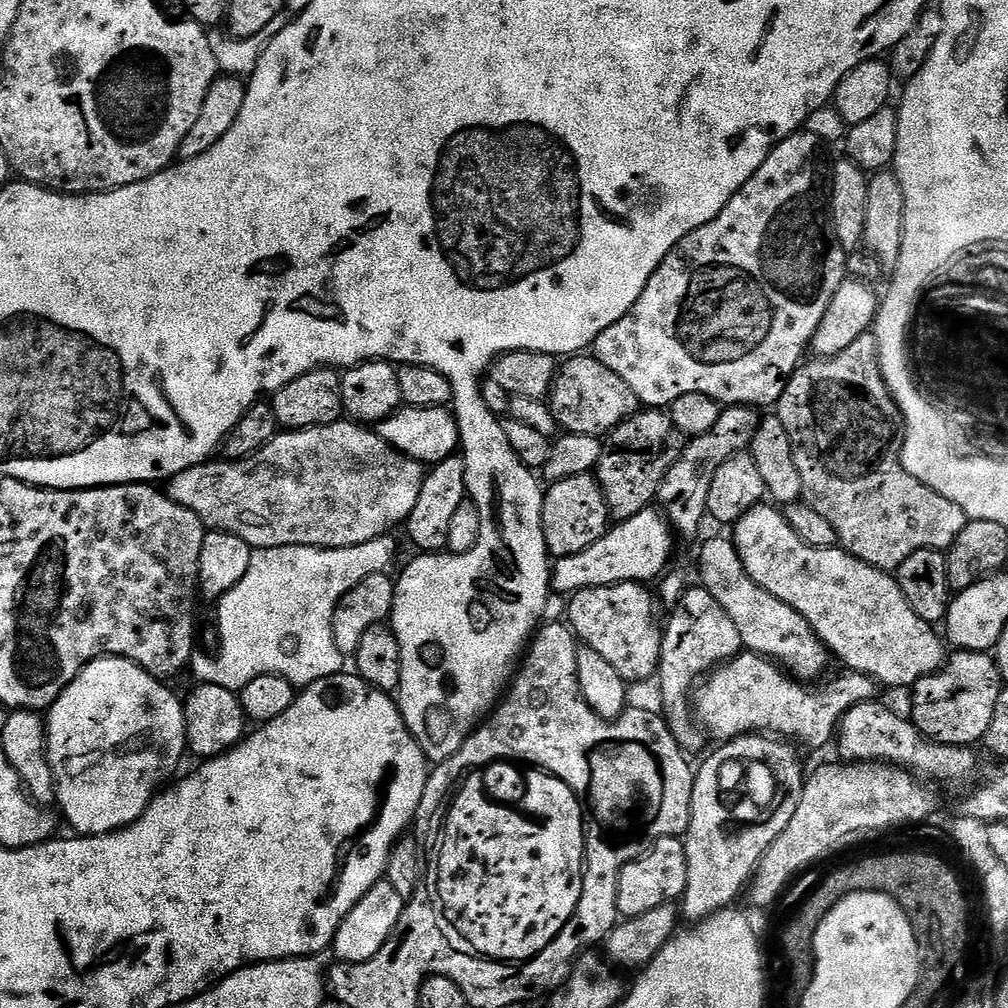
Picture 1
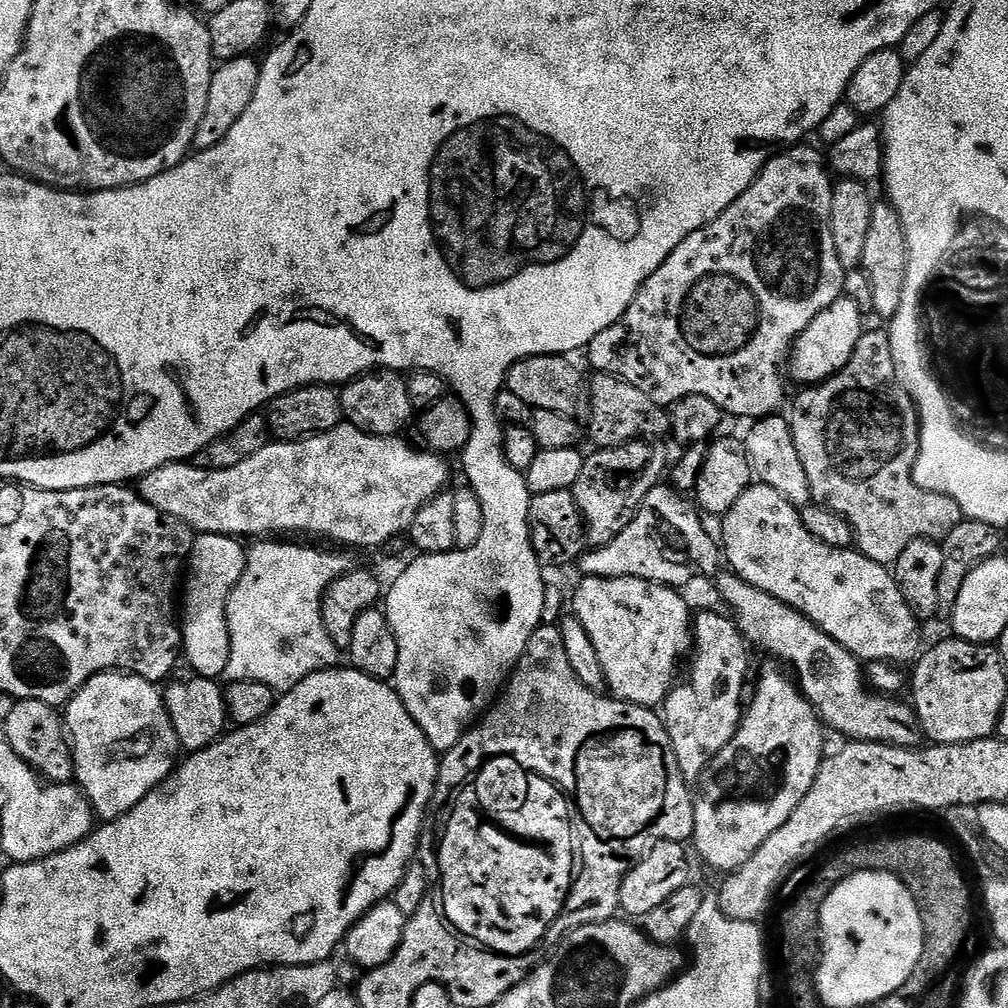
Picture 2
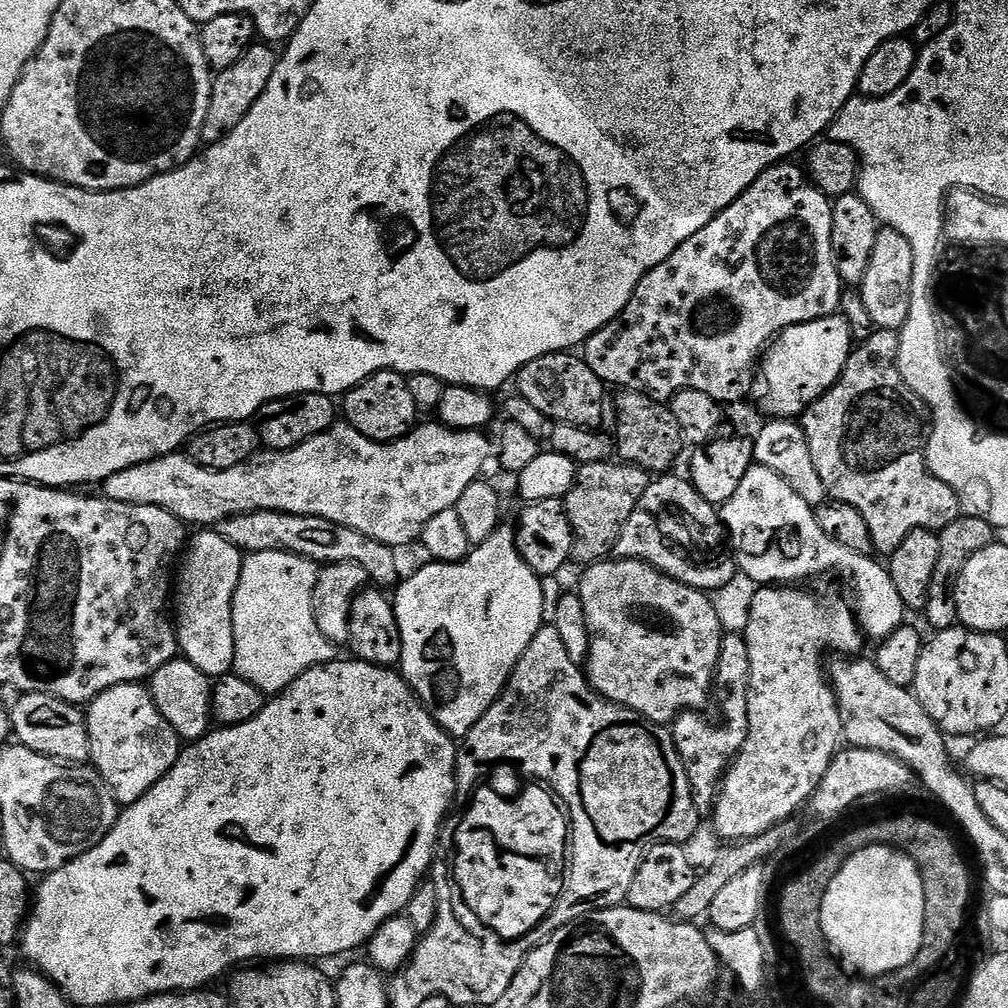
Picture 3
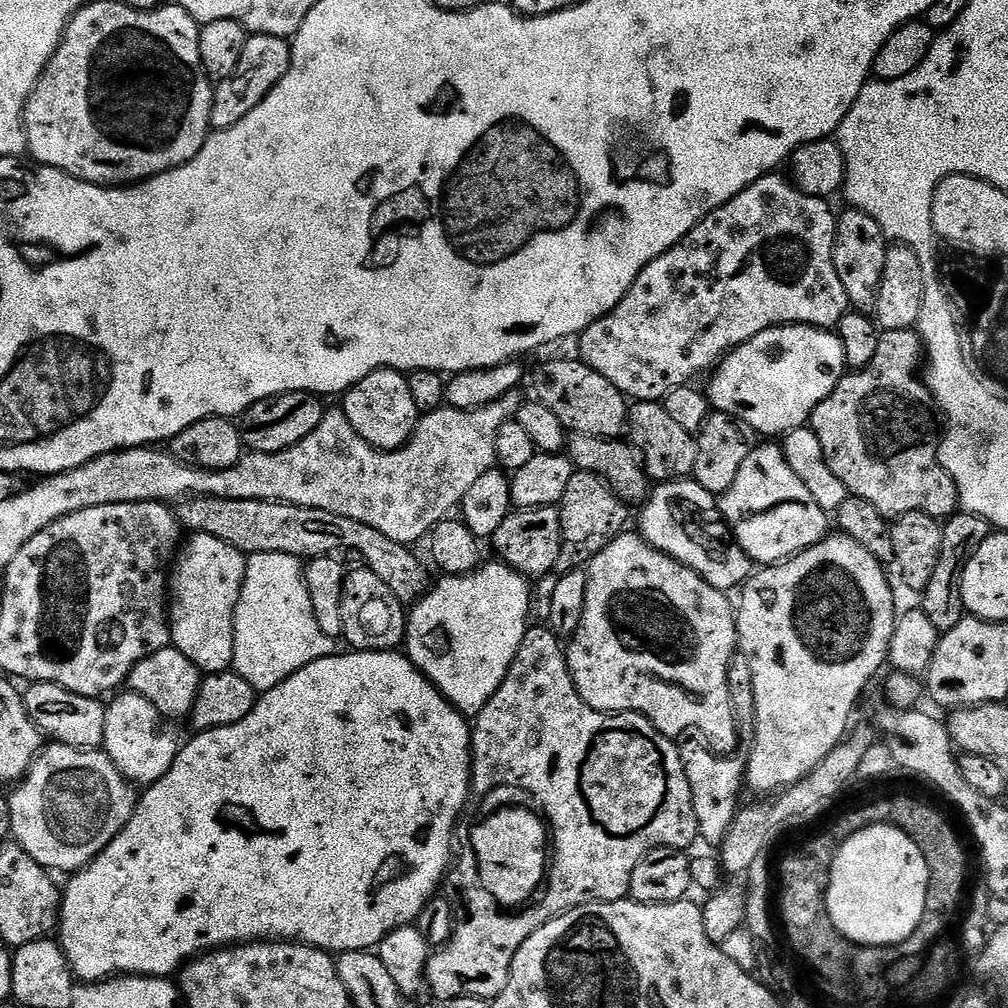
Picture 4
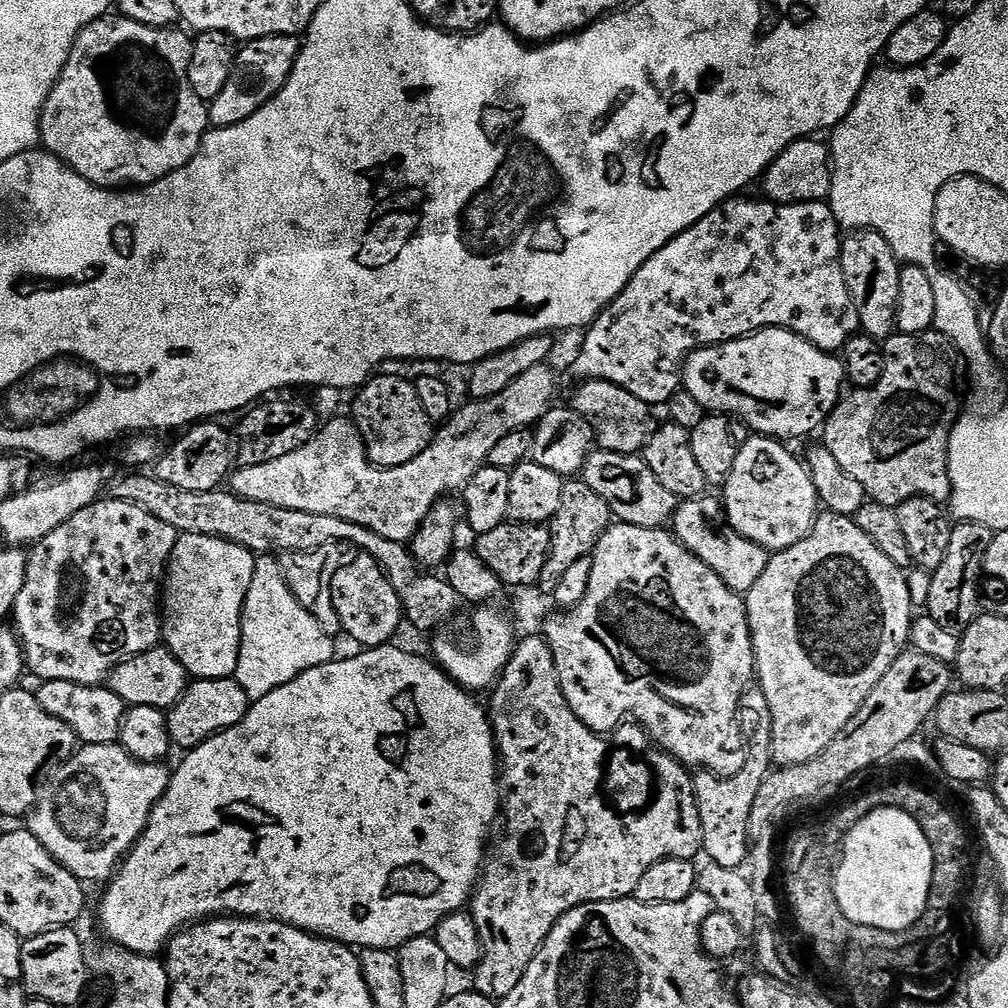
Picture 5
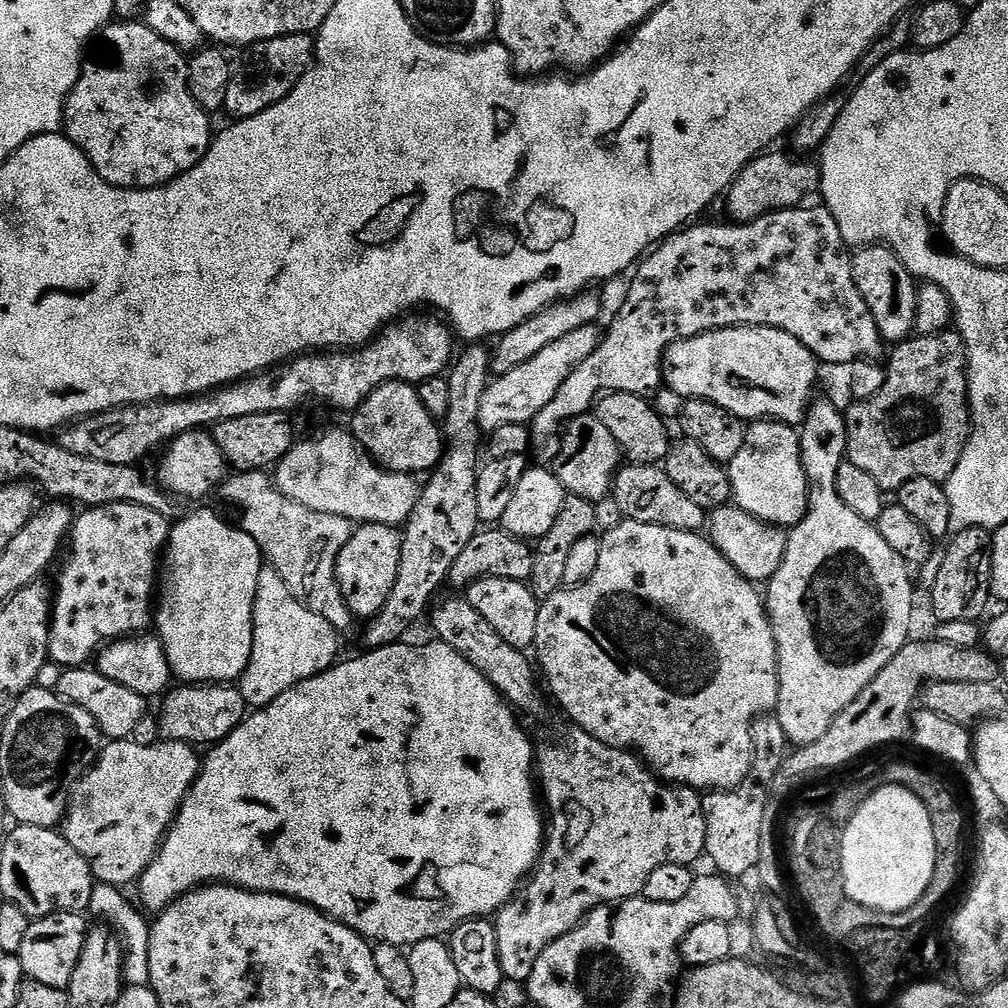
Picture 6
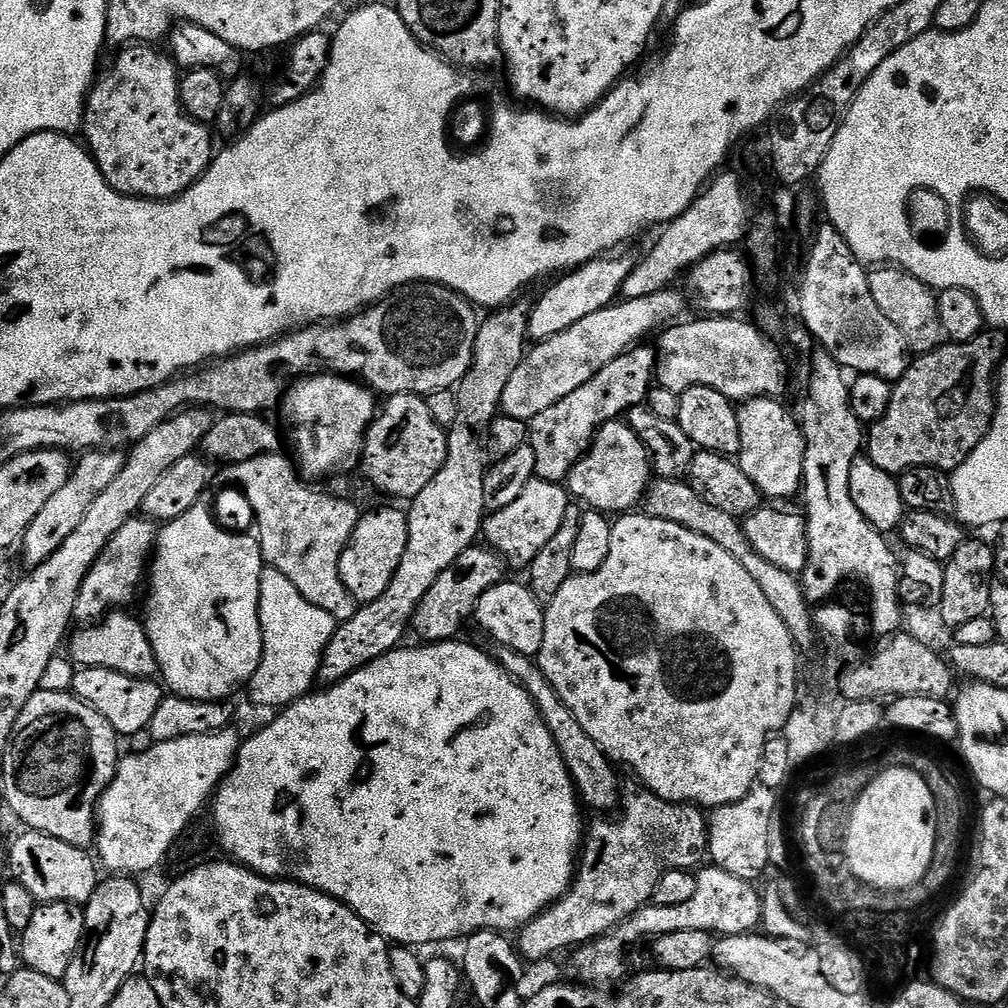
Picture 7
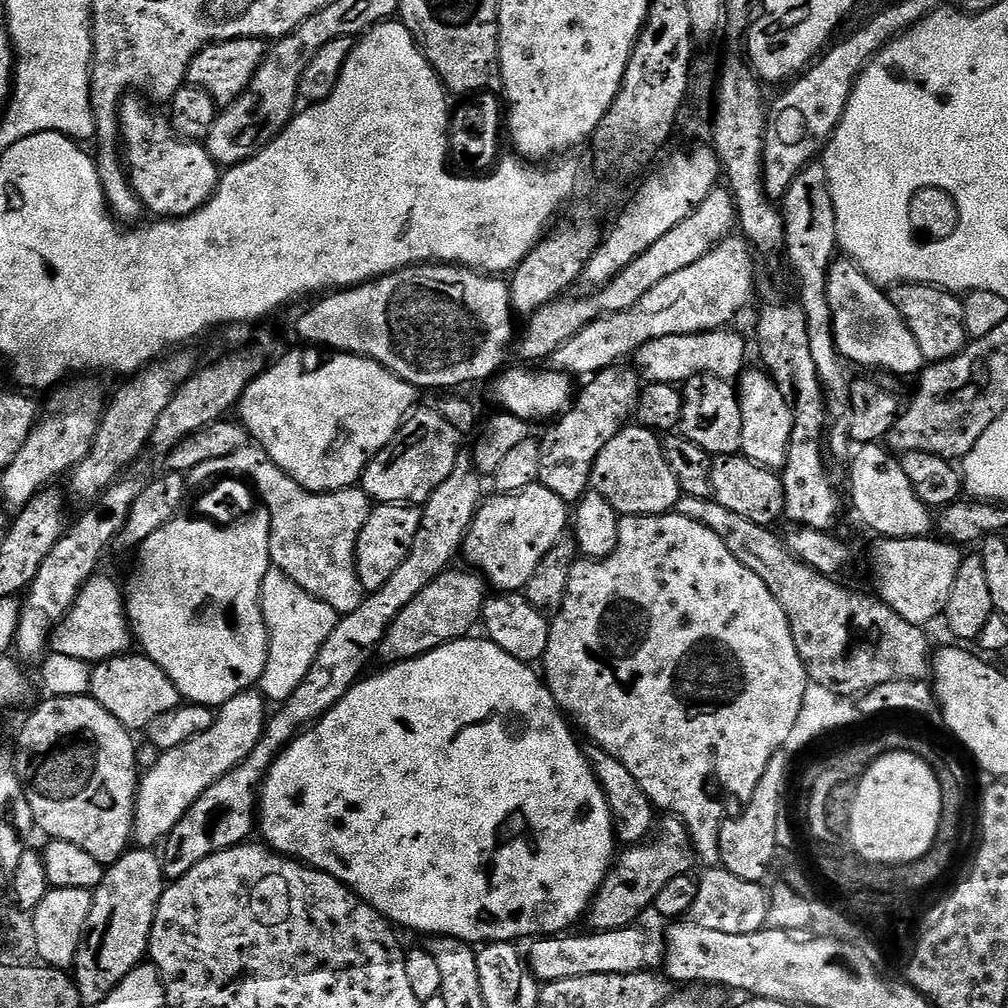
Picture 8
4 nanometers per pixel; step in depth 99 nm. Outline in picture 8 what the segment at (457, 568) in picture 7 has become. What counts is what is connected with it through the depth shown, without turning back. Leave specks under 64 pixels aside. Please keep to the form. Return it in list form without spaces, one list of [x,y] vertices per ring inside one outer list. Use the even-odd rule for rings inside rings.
[[[449,570],[442,573],[426,590],[422,590],[392,620],[384,640],[378,645],[378,656],[384,659],[385,665],[399,664],[401,660],[413,660],[435,648],[449,644],[451,640],[462,640],[469,635],[472,627],[477,627],[484,611],[486,584],[475,571]]]

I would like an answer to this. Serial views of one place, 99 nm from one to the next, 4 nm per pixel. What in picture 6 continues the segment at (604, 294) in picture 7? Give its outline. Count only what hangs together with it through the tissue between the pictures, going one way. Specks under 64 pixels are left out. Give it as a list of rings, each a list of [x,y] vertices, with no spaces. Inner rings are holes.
[[[585,290],[578,296],[570,300],[559,300],[548,308],[543,308],[538,314],[526,318],[514,330],[505,332],[499,337],[492,358],[492,370],[496,376],[506,374],[514,370],[514,366],[522,366],[522,362],[530,362],[530,358],[535,358],[541,350],[546,350],[546,346],[551,346],[553,342],[558,342],[558,338],[566,338],[566,334],[574,334],[574,330],[593,327],[600,316],[600,296],[596,290]]]

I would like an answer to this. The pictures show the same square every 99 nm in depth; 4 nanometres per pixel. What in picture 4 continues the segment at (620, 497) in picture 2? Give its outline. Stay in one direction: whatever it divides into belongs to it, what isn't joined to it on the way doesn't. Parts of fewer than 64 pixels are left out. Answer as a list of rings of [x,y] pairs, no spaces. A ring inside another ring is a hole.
[[[573,471],[566,494],[559,505],[562,518],[562,550],[555,566],[557,573],[572,572],[584,568],[609,542],[625,531],[629,505],[625,504],[603,476],[594,472]]]

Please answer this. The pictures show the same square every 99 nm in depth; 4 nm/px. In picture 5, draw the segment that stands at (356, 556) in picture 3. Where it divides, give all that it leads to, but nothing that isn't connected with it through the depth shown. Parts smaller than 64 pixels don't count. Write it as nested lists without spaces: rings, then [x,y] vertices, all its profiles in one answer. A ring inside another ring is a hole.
[[[152,474],[128,475],[132,476],[126,477],[117,486],[115,499],[142,506],[142,510],[154,514],[154,518],[162,518],[166,526],[174,526],[178,534],[221,536],[223,540],[249,548],[254,554],[313,552],[319,548],[336,546],[332,544],[340,544],[343,540],[357,544],[361,553],[374,557],[382,566],[384,573],[388,575],[390,586],[394,586],[398,594],[407,623],[409,620],[420,632],[435,633],[440,630],[435,628],[450,623],[455,618],[456,611],[462,607],[458,590],[454,590],[454,586],[450,586],[450,582],[443,575],[429,574],[421,570],[408,544],[390,542],[390,538],[382,538],[360,524],[333,516],[306,514],[302,510],[286,510],[282,506],[259,504],[253,500],[244,500],[231,490],[195,492],[182,490],[179,486],[170,486],[170,482],[162,482]]]

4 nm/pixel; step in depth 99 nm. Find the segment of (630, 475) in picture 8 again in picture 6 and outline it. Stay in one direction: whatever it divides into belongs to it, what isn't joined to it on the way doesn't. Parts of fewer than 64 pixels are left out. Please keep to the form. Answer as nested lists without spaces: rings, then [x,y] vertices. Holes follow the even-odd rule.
[[[595,415],[575,416],[568,421],[560,438],[560,449],[554,461],[554,471],[558,482],[562,482],[565,493],[581,496],[593,502],[600,502],[603,496],[607,497],[612,490],[612,482],[616,479],[618,469],[622,464],[622,453],[614,434],[602,426],[602,422],[596,420]]]

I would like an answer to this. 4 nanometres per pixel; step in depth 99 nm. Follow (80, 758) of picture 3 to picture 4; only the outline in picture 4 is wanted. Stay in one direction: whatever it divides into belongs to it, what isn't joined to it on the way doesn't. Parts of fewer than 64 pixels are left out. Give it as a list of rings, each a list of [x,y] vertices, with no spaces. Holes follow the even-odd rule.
[[[35,682],[23,697],[24,705],[28,711],[28,717],[40,727],[41,733],[43,733],[49,741],[65,744],[71,748],[78,748],[81,750],[96,750],[103,745],[108,713],[105,705],[101,703],[97,697],[74,694],[70,690],[66,690],[57,684],[41,684],[39,682]]]

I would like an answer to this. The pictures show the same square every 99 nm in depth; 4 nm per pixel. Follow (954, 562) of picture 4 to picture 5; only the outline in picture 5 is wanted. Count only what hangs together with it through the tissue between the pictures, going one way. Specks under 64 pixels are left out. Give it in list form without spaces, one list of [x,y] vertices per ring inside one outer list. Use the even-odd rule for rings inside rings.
[[[960,522],[953,527],[950,538],[950,550],[946,550],[946,558],[942,558],[942,566],[931,573],[928,584],[928,608],[926,615],[934,618],[938,626],[960,634],[981,615],[980,580],[984,571],[986,550],[990,550],[990,542],[994,533],[991,528],[978,522]]]

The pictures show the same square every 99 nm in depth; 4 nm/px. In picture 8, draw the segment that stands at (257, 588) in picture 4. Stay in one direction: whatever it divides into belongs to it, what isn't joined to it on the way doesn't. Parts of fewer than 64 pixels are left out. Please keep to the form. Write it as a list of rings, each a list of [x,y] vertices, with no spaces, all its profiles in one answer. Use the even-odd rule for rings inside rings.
[[[269,570],[266,578],[262,578],[262,590],[260,591],[260,609],[264,615],[264,625],[268,631],[268,657],[266,658],[266,670],[262,674],[258,688],[265,701],[283,702],[302,686],[302,678],[310,672],[310,666],[314,666],[314,658],[318,658],[318,650],[322,650],[322,642],[330,638],[334,630],[338,614],[326,602],[314,598],[298,582],[294,582],[284,572]]]

